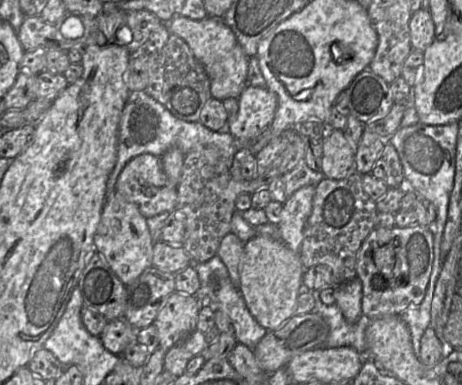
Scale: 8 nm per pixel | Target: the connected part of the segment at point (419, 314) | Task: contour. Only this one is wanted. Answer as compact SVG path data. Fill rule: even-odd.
M441 249L439 256L434 256L432 272L423 300L415 306L410 306L399 314L407 324L415 356L420 360L420 342L425 330L431 323L431 307L434 297L436 282L441 269Z

